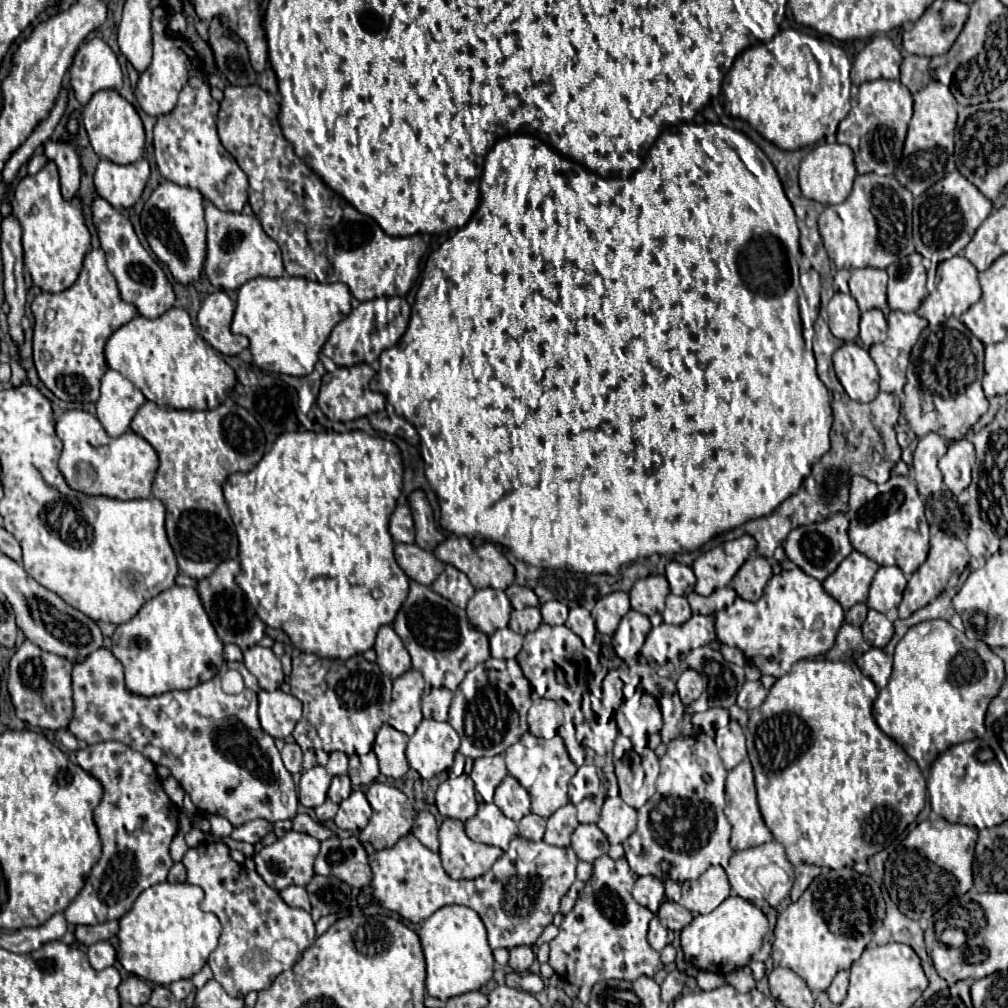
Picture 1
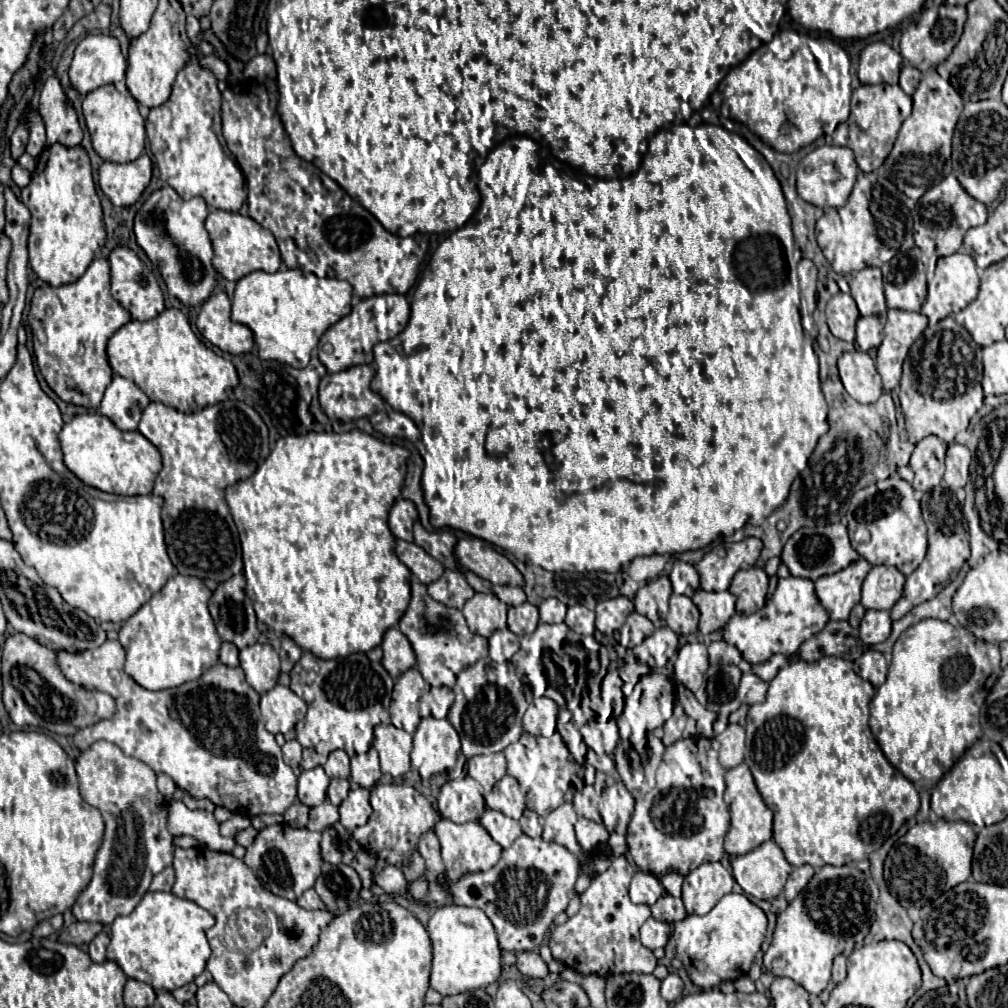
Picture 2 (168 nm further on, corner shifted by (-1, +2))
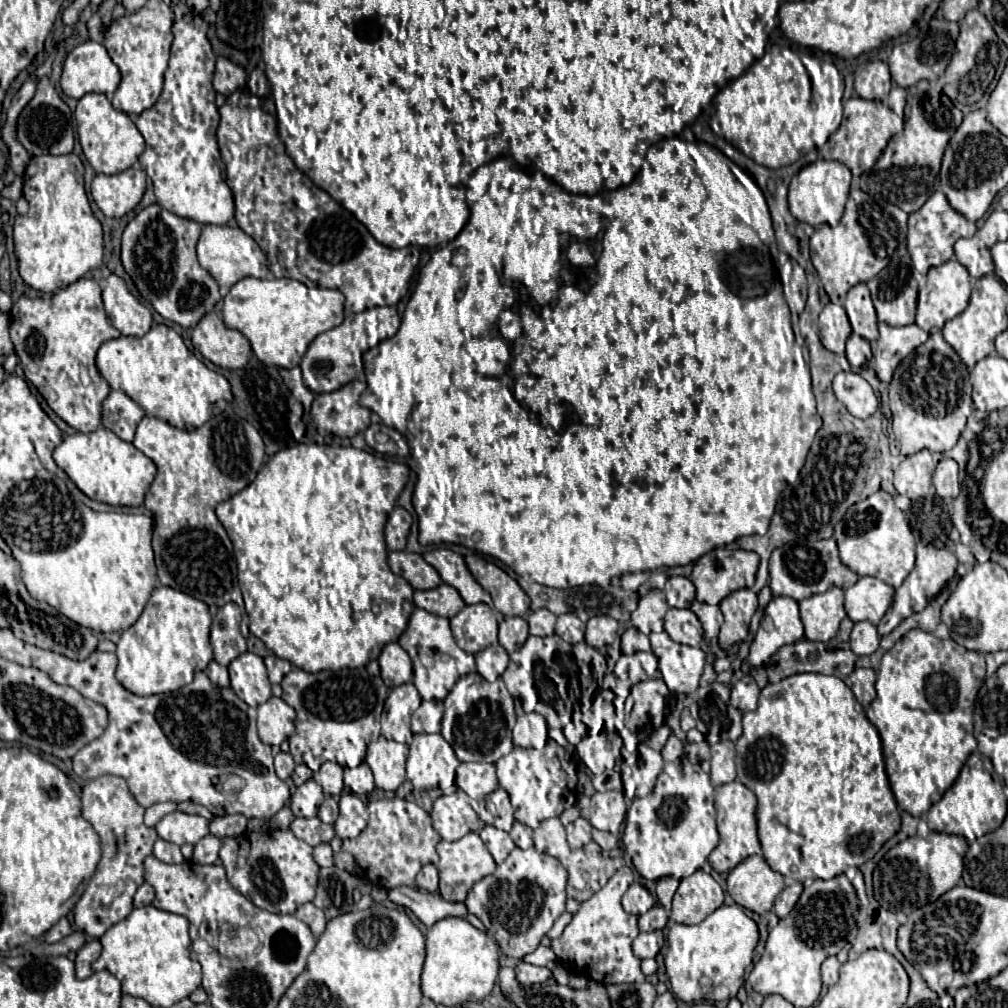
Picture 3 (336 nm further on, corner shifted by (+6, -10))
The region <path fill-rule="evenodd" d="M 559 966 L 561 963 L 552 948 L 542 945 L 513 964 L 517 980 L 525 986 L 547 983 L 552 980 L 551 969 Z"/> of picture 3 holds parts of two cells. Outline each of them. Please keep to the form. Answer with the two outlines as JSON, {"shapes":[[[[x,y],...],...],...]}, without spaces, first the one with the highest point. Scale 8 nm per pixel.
{"shapes":[[[[542,945],[538,946],[538,948],[535,951],[530,952],[530,954],[526,954],[522,959],[524,962],[528,962],[528,964],[547,967],[549,969],[561,966],[559,958],[555,955],[552,948],[547,948]]],[[[523,959],[521,961],[515,961],[513,967],[517,980],[525,986],[543,985],[543,983],[552,980],[552,971],[547,967],[528,964]]]]}

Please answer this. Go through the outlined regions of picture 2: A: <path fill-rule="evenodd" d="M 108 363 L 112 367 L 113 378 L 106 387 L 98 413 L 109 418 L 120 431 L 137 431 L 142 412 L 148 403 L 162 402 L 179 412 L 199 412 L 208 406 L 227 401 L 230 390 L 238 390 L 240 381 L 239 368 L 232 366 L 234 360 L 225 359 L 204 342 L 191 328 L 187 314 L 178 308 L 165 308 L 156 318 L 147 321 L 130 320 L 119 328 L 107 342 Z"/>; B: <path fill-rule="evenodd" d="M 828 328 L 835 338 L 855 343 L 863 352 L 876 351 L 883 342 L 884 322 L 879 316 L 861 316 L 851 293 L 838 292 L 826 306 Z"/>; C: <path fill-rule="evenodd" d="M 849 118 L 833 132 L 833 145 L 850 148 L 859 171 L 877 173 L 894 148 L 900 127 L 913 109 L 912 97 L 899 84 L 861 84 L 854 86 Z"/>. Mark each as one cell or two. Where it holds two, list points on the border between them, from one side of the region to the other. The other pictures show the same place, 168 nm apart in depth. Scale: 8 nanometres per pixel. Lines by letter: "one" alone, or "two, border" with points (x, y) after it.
A: two, border (113, 373), (118, 373), (130, 379), (151, 400)
B: two, border (861, 317), (855, 324), (855, 342)
C: one

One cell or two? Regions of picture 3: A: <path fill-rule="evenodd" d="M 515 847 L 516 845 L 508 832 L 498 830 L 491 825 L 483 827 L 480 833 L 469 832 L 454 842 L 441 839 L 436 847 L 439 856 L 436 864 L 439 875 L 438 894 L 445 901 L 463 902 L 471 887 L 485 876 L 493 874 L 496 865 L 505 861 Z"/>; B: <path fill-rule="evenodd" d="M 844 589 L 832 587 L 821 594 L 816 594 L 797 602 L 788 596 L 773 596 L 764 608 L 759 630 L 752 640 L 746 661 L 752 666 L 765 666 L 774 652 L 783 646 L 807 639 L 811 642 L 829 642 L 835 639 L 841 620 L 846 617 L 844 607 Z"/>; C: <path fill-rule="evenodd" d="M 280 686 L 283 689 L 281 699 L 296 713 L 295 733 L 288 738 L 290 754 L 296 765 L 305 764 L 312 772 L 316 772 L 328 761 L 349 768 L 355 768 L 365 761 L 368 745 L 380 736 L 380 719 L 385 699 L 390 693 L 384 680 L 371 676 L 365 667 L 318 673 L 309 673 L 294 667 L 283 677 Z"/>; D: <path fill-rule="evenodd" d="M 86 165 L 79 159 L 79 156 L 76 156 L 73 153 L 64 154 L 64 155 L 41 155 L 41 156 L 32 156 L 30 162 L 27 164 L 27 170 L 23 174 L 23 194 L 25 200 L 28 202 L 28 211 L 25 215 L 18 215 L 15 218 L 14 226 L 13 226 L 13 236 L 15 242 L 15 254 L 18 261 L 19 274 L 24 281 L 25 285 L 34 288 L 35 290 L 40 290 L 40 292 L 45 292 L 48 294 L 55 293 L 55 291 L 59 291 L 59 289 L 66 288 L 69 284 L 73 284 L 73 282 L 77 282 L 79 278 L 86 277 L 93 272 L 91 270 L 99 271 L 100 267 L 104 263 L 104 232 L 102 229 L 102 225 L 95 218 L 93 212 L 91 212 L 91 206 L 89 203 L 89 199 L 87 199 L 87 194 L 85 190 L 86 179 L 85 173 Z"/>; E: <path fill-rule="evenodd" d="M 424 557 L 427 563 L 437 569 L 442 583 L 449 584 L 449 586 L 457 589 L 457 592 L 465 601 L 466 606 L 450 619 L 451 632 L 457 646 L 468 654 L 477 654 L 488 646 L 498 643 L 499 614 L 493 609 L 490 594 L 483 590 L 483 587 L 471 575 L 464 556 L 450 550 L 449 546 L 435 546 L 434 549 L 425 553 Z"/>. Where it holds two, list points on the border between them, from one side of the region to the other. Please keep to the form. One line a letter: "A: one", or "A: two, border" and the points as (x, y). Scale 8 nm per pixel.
A: two, border (479, 833), (478, 836), (496, 864)
B: two, border (798, 602), (798, 613), (803, 627), (804, 638)
C: one
D: one
E: two, border (466, 605), (482, 601), (492, 607)

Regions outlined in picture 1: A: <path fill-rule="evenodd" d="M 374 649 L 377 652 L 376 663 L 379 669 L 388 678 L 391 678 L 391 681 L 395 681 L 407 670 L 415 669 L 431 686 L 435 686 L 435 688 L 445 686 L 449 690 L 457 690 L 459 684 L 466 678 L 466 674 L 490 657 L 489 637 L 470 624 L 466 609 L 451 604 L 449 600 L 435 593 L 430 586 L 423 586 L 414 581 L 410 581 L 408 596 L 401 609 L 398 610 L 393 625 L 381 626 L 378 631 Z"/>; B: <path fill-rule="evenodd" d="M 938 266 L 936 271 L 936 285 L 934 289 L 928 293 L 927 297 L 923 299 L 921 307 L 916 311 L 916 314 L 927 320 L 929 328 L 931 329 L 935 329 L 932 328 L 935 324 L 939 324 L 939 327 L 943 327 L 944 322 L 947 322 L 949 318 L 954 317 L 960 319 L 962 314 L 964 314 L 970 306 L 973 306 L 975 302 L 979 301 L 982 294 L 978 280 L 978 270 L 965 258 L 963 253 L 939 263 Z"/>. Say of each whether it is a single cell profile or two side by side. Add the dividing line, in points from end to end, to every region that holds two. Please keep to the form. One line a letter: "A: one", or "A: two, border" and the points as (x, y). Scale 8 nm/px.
A: two, border (392, 625), (392, 629), (402, 641), (408, 653), (412, 668)
B: one

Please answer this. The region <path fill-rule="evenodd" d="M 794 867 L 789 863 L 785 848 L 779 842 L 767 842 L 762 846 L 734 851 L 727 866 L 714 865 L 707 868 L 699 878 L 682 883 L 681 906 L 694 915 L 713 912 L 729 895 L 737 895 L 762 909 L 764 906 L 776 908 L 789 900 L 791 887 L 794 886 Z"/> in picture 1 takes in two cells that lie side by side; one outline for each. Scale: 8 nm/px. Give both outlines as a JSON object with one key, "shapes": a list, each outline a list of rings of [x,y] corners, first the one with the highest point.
{"shapes":[[[[767,842],[762,846],[734,851],[725,866],[732,893],[762,909],[764,906],[776,908],[789,900],[791,887],[794,886],[794,867],[789,863],[785,848],[779,842]]],[[[714,865],[699,878],[682,883],[682,896],[678,904],[694,915],[704,915],[713,912],[732,894],[725,866]]]]}

